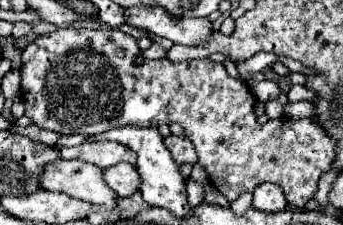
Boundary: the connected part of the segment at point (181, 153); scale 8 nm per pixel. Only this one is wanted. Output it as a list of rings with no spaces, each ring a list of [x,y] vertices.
[[[168,136],[164,142],[166,142],[166,148],[170,150],[174,162],[178,162],[178,166],[198,162],[196,150],[194,150],[194,146],[190,144],[190,140],[186,136]]]

